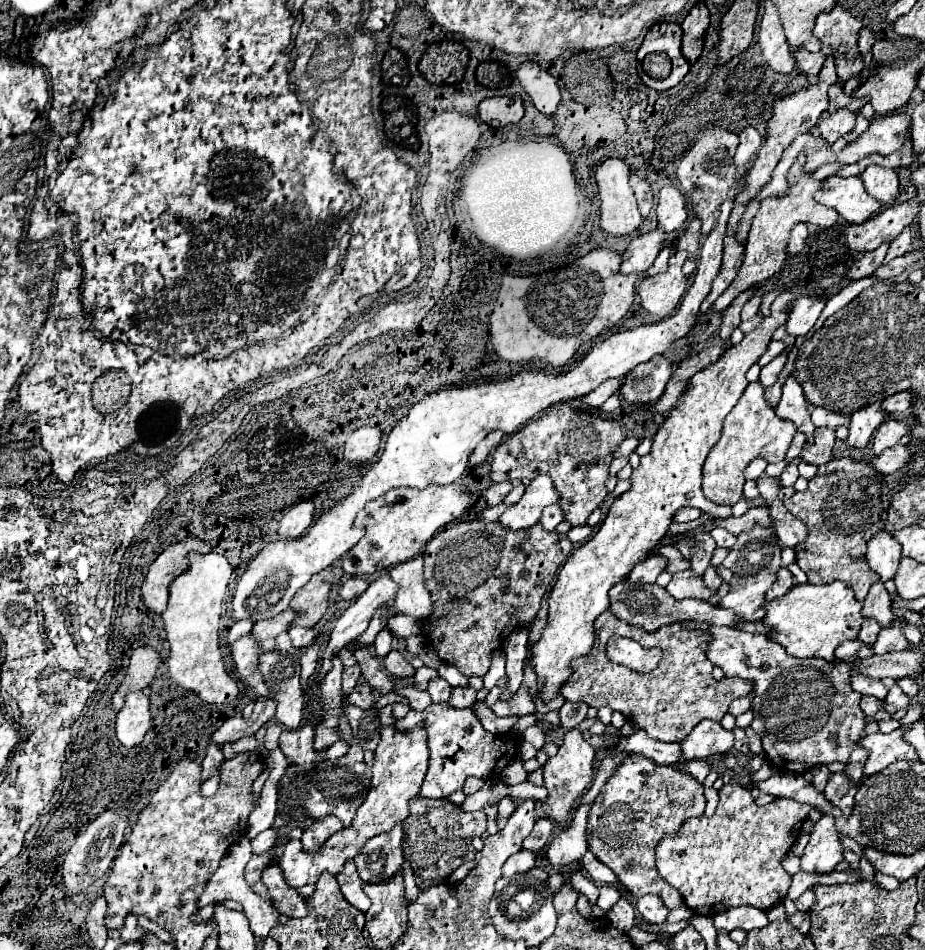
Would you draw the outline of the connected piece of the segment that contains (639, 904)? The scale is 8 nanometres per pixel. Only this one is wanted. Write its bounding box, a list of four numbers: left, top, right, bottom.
[636,895,670,923]

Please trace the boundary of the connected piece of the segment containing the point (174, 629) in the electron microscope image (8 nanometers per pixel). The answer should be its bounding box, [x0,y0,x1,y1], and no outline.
[162,561,238,705]

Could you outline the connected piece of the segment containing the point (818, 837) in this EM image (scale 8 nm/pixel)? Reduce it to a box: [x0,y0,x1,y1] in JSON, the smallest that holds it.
[802,815,844,873]

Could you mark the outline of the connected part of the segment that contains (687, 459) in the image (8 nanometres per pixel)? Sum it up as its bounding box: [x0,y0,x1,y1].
[532,239,852,701]

